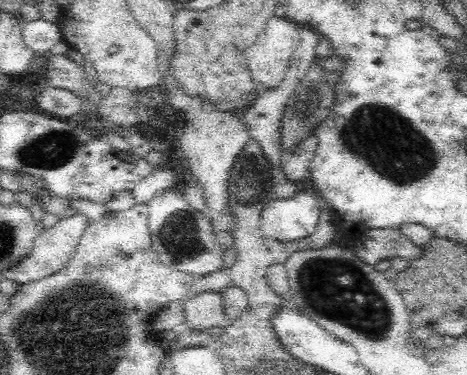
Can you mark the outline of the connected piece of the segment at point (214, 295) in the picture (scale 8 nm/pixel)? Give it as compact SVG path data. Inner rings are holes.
M200 292L184 303L185 328L207 330L212 326L225 327L229 320L224 312L223 295L217 292Z

